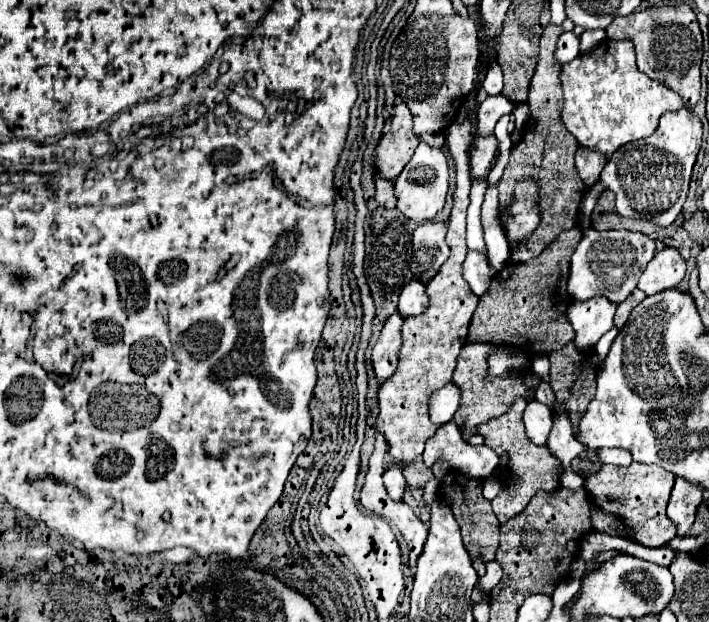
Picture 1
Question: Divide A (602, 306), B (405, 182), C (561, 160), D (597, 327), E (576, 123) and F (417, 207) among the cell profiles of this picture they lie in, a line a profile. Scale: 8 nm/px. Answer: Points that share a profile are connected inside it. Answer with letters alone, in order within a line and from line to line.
A D
B F
C
E

